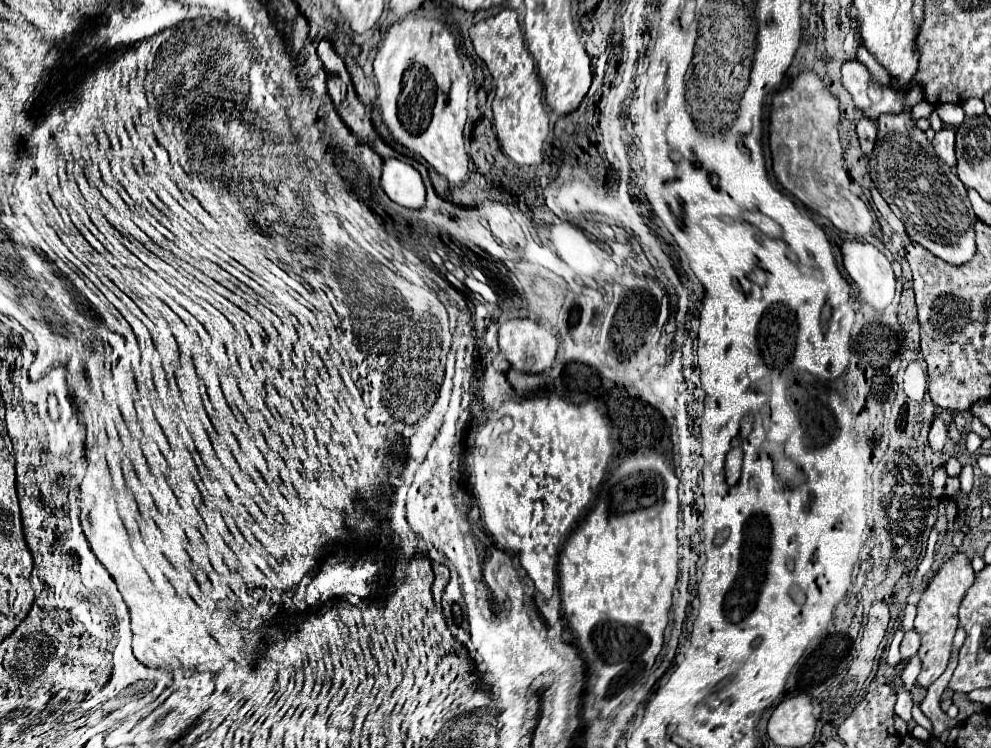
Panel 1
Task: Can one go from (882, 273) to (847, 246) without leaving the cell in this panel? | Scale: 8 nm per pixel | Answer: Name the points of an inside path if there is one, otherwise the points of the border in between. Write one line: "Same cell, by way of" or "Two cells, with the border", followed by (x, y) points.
Same cell, by way of (866, 258)

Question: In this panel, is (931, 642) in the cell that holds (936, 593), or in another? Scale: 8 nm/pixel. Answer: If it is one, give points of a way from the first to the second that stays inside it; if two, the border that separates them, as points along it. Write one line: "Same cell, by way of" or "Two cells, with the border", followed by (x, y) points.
Same cell, by way of (941, 635)

